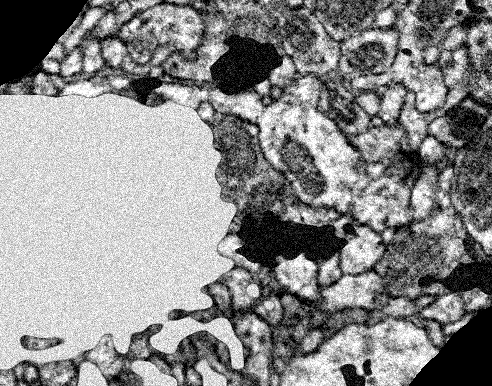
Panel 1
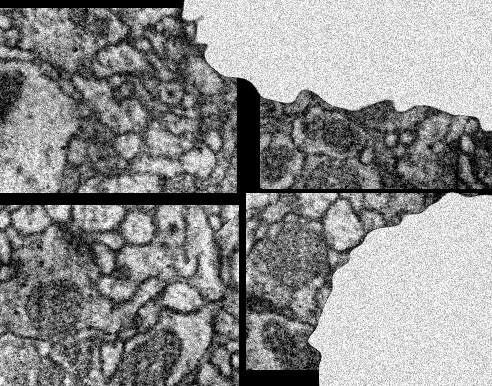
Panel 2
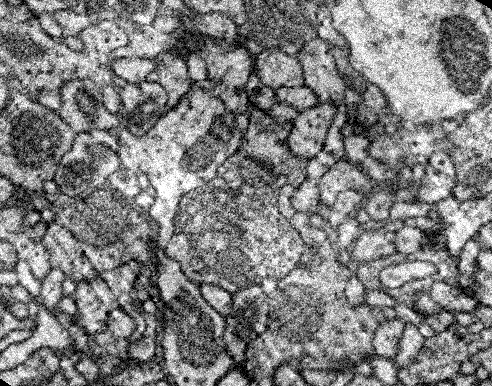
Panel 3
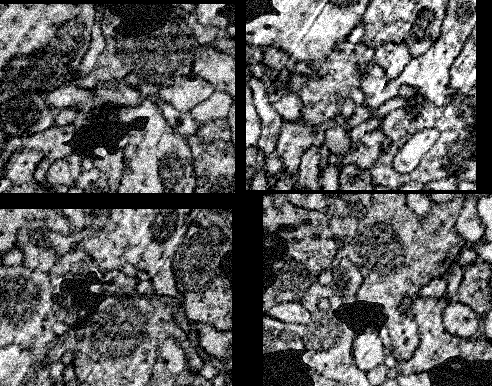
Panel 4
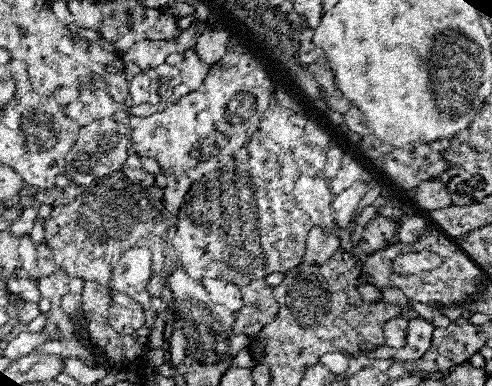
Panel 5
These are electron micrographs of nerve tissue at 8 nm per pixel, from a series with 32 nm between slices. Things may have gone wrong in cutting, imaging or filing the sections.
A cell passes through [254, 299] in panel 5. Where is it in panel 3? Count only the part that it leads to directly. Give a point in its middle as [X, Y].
[248, 319]

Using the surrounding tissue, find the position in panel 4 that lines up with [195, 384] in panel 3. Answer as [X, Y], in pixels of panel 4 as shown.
[335, 365]

